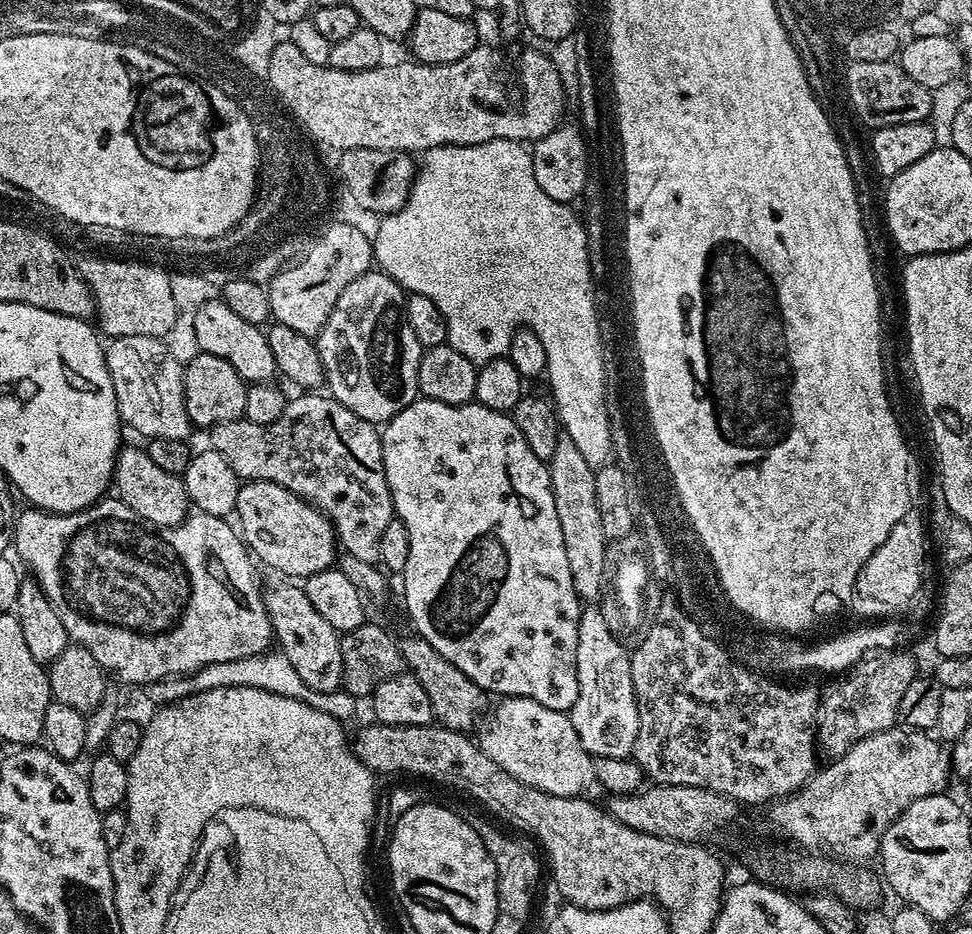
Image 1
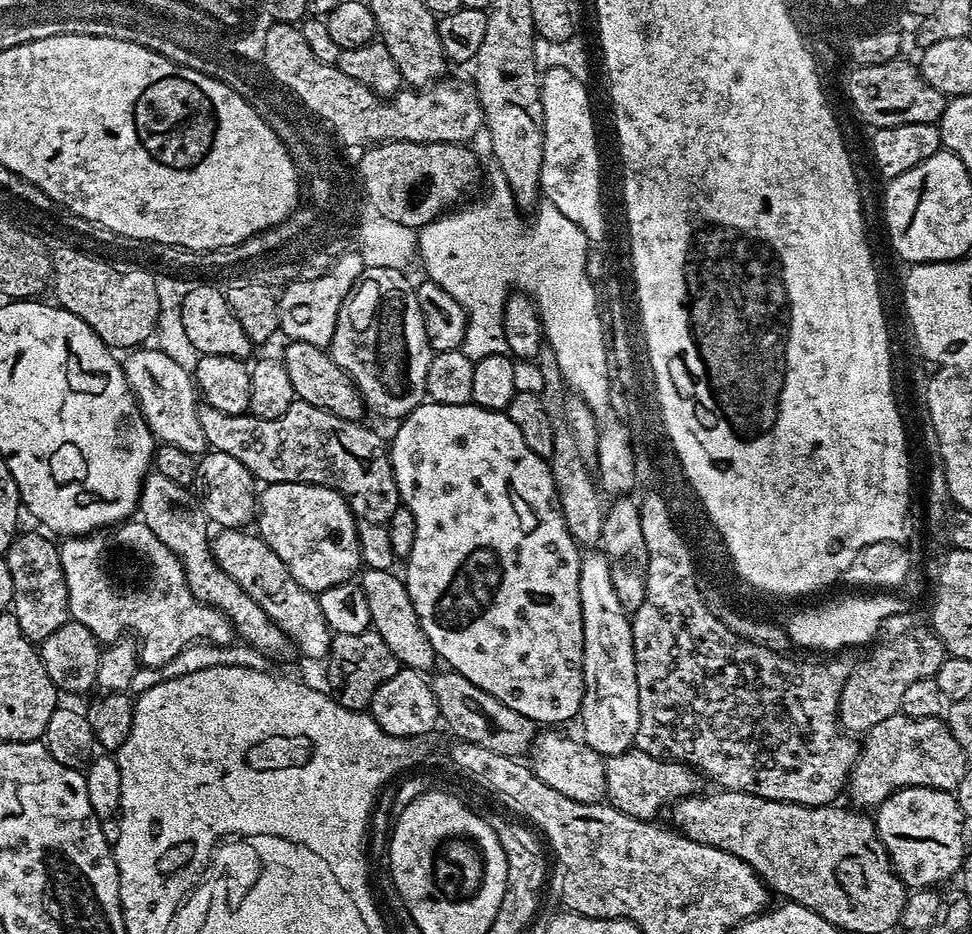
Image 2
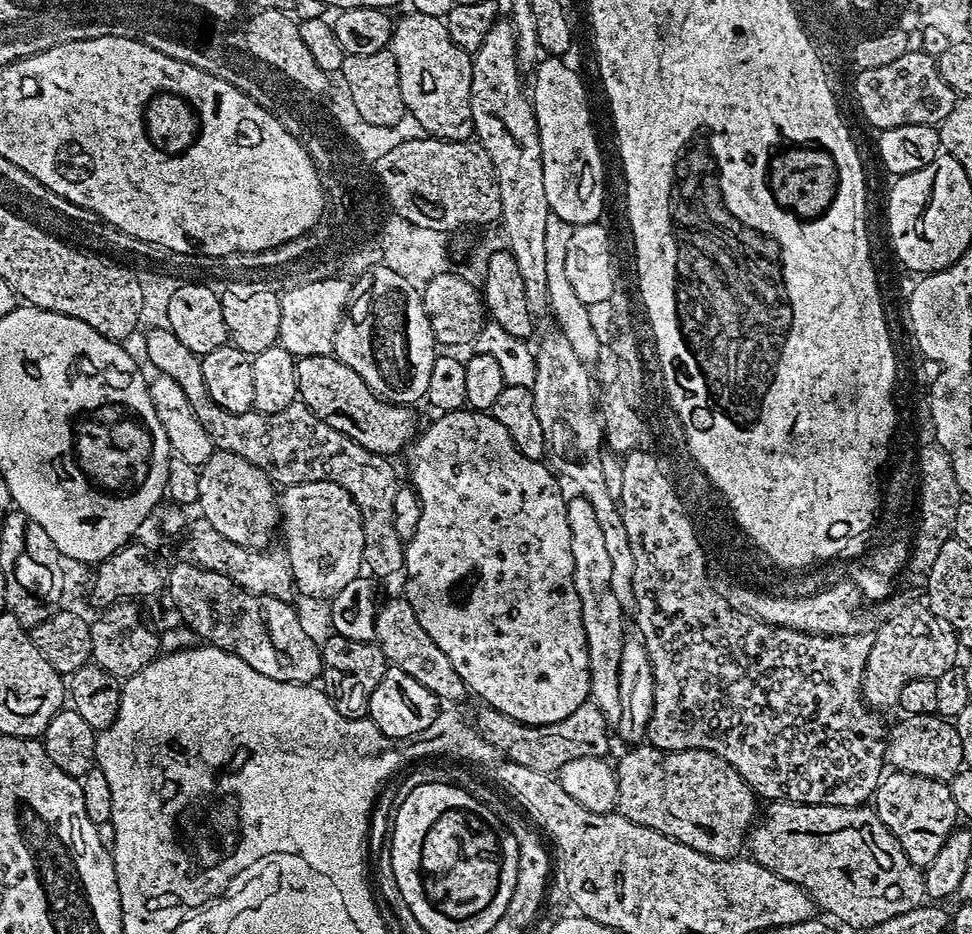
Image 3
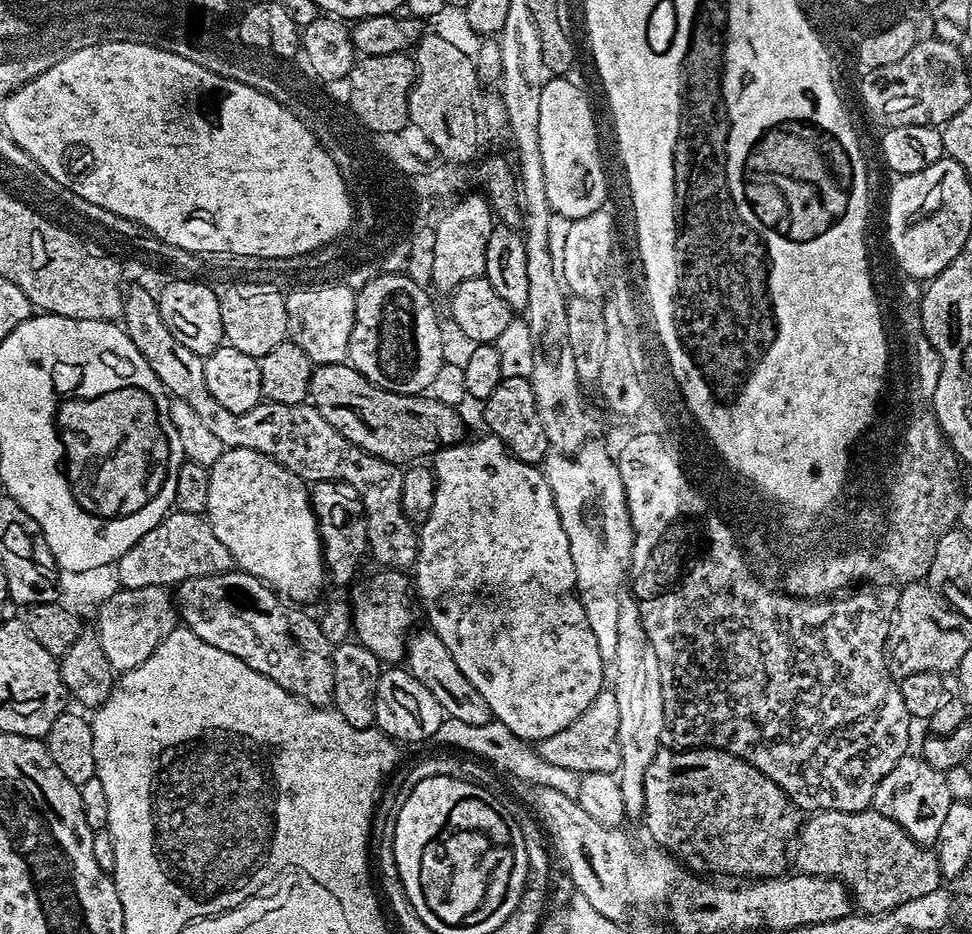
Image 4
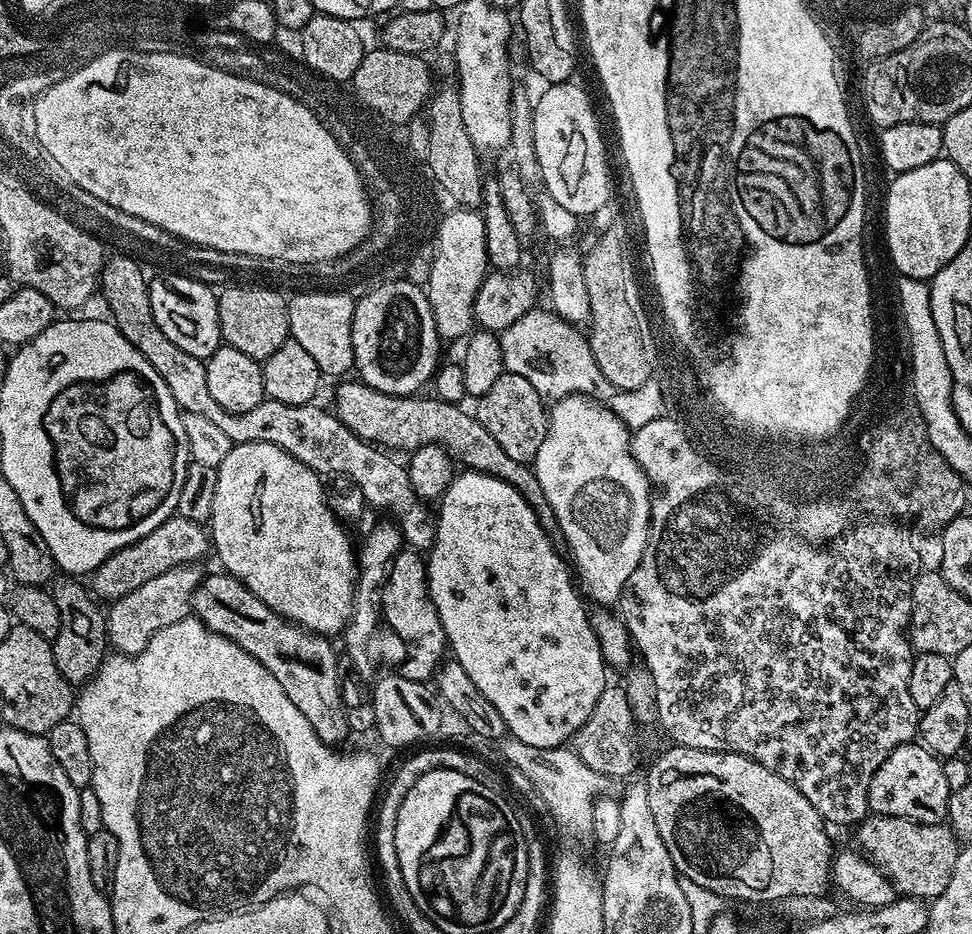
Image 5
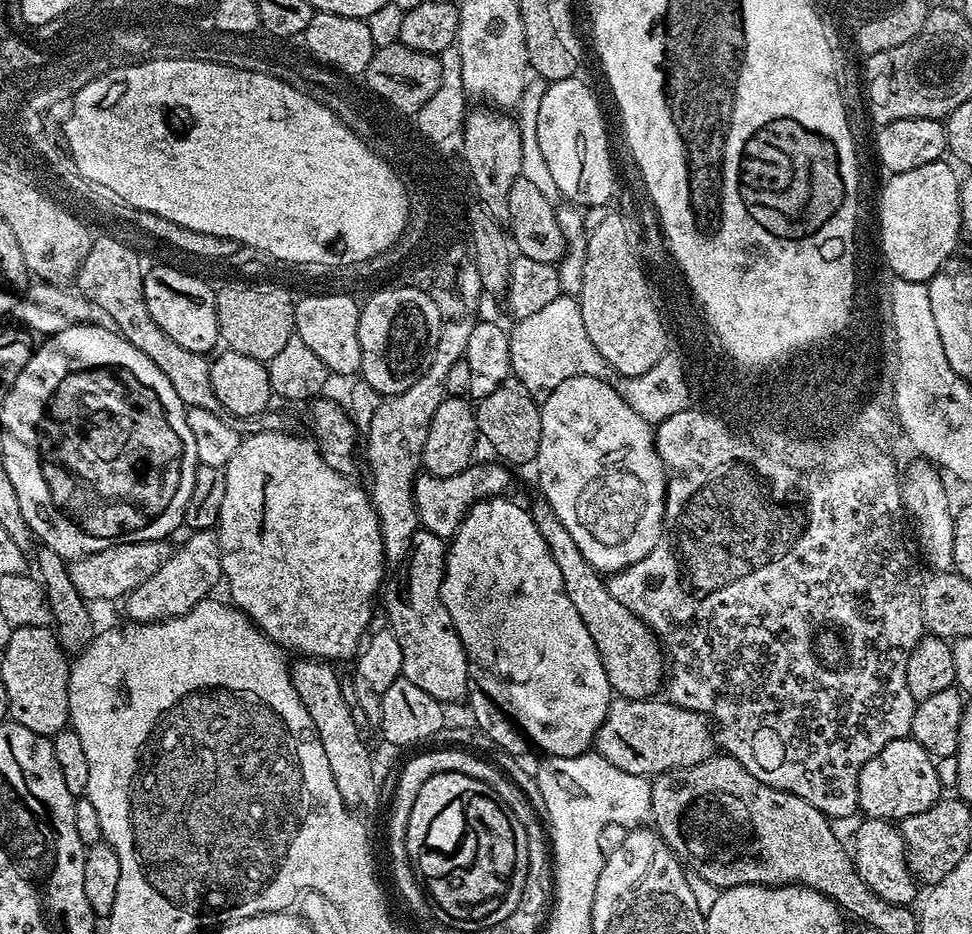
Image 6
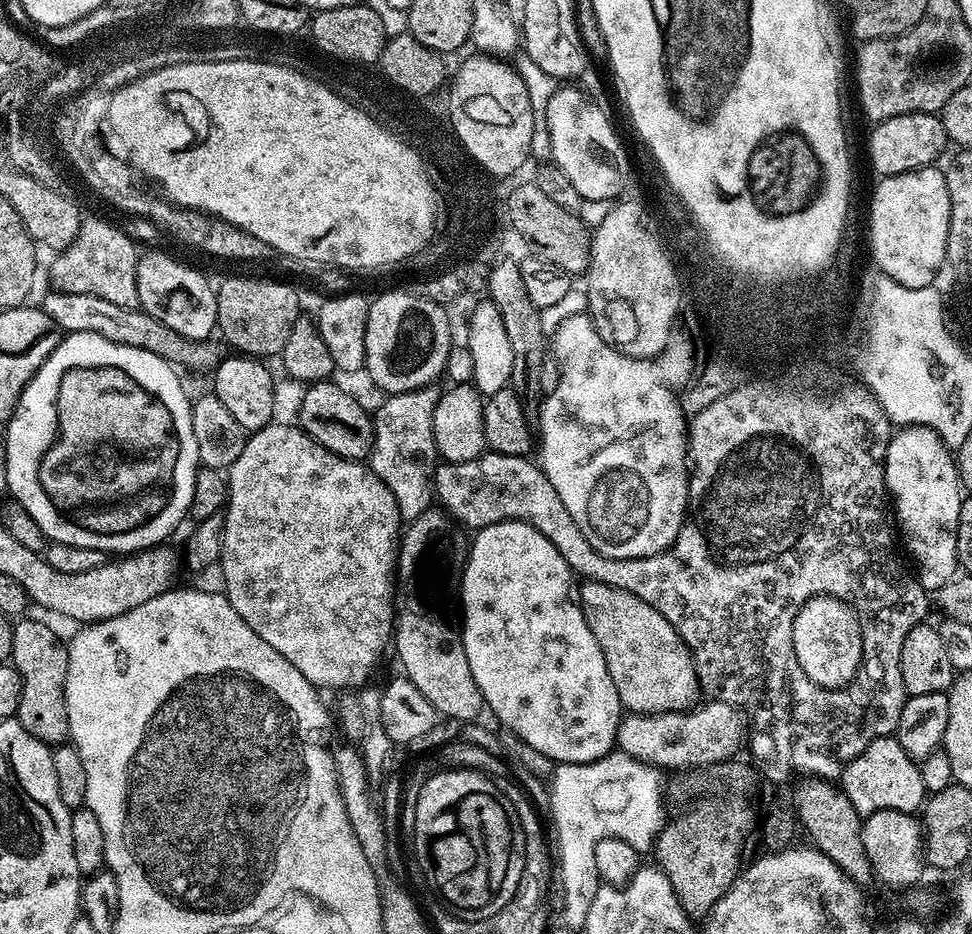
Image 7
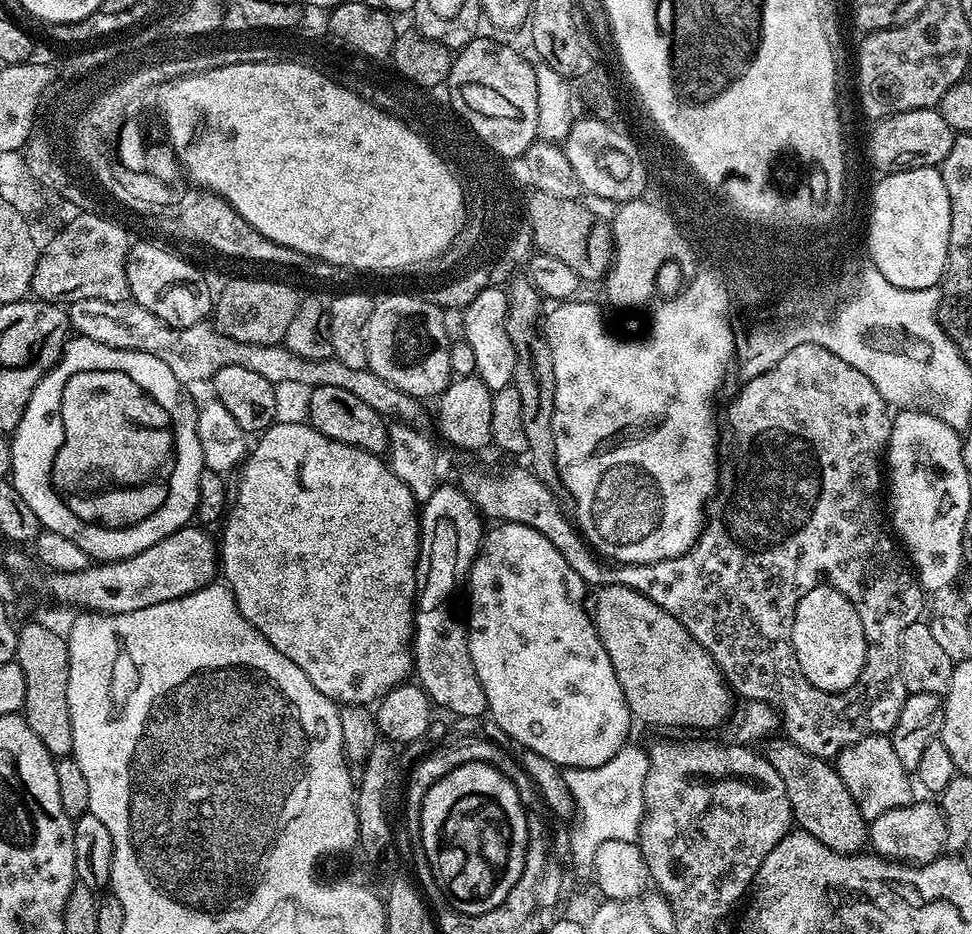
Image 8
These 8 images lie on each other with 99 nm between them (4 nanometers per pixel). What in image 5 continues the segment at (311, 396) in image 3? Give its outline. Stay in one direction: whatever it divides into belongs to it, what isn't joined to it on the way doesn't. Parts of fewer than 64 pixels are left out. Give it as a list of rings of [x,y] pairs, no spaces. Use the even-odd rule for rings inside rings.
[[[348,378],[337,384],[340,385],[336,388],[336,408],[334,407],[334,414],[351,432],[358,434],[358,438],[367,440],[384,450],[397,448],[398,451],[404,452],[403,454],[411,454],[416,449],[427,444],[439,444],[454,458],[460,459],[461,456],[464,459],[463,467],[465,469],[474,472],[485,472],[488,476],[497,476],[497,478],[504,480],[507,484],[513,484],[527,498],[531,508],[536,511],[536,516],[539,518],[545,532],[552,534],[557,531],[556,515],[550,506],[550,502],[546,502],[546,494],[538,482],[535,471],[527,464],[514,462],[514,458],[510,458],[510,454],[506,454],[506,450],[502,450],[502,446],[498,446],[498,441],[486,431],[486,426],[482,426],[482,422],[476,420],[475,415],[469,409],[467,412],[464,406],[460,404],[442,402],[431,395],[428,395],[429,397],[424,396],[425,394],[391,396],[385,392],[379,392],[377,388],[372,388],[356,378]]]

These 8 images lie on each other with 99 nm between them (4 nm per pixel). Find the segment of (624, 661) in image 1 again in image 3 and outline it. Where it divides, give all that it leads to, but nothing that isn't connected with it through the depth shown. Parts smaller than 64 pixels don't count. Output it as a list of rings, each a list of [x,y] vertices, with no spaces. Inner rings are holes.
[[[585,498],[569,499],[568,521],[570,522],[570,546],[574,554],[574,582],[580,599],[582,622],[586,630],[586,646],[588,647],[588,669],[590,670],[590,700],[602,710],[609,725],[619,725],[622,714],[622,698],[618,694],[618,674],[622,666],[622,646],[626,639],[624,624],[620,621],[622,609],[610,590],[610,554],[606,554],[606,542],[602,539],[602,530],[598,526],[598,518],[590,502]]]

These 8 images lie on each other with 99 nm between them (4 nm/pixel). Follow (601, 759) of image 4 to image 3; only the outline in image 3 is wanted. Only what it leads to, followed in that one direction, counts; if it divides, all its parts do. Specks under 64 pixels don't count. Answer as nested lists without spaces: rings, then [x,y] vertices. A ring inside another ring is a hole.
[[[591,702],[578,706],[574,714],[566,714],[562,722],[549,724],[523,724],[493,708],[484,706],[481,709],[474,717],[478,731],[495,746],[501,757],[518,762],[518,766],[527,766],[529,770],[556,774],[562,766],[566,766],[566,762],[574,762],[574,758],[609,755],[609,722],[602,710],[598,710],[598,706]]]

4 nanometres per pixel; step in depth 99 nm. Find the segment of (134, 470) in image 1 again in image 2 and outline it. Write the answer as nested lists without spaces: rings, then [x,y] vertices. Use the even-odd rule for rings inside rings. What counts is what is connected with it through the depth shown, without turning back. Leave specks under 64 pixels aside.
[[[152,470],[144,478],[140,491],[138,516],[143,524],[150,526],[158,538],[175,554],[186,574],[187,585],[196,600],[211,604],[219,609],[232,623],[235,633],[250,647],[272,657],[291,651],[292,644],[281,628],[272,622],[265,611],[254,603],[248,594],[225,571],[222,571],[212,557],[210,543],[210,521],[203,507],[188,493],[189,489],[178,482],[170,482],[166,474]]]

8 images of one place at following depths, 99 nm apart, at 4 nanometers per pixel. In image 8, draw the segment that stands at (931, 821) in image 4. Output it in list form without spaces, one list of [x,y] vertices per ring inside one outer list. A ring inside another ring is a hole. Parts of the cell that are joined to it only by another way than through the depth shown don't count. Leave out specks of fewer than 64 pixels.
[[[891,735],[867,736],[846,746],[840,751],[840,755],[835,757],[834,767],[842,782],[846,782],[846,790],[850,790],[858,810],[862,810],[864,819],[869,822],[886,814],[886,810],[894,810],[913,803],[914,780],[902,766],[902,762],[898,762],[898,754],[894,754]]]

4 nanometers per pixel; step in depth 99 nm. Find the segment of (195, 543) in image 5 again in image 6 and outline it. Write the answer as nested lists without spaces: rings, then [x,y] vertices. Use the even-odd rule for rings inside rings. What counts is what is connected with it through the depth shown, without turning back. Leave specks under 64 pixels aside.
[[[167,539],[147,540],[146,542],[109,543],[108,547],[91,552],[85,556],[77,556],[67,561],[70,582],[74,582],[74,590],[85,602],[92,600],[118,600],[125,597],[157,574],[159,568],[172,556],[173,545]]]

